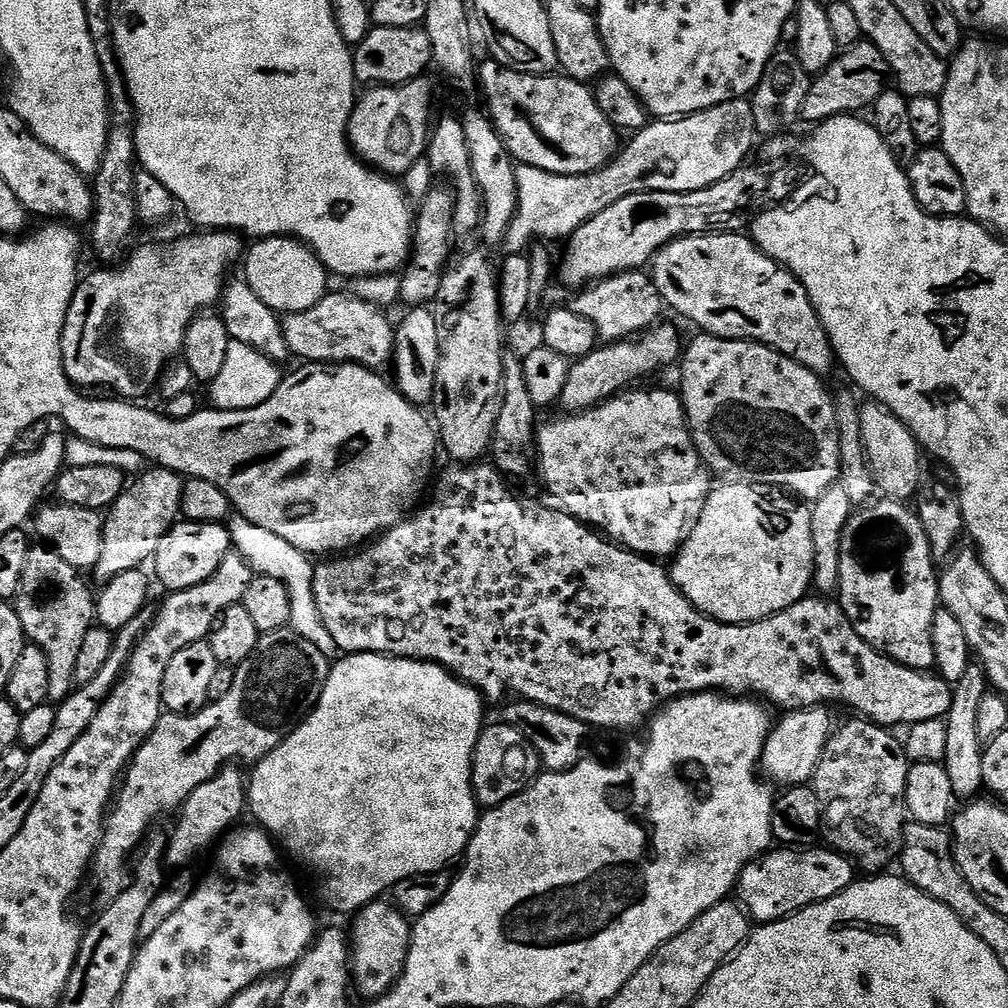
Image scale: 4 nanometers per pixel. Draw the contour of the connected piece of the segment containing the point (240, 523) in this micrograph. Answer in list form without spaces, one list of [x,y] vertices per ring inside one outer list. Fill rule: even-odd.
[[[233,515],[227,521],[226,527],[232,536],[235,551],[253,565],[259,566],[264,560],[264,552],[260,548],[265,548],[268,552],[274,551],[273,553],[278,556],[288,556],[288,560],[278,560],[273,564],[262,565],[261,568],[258,568],[259,575],[281,580],[286,585],[290,594],[290,627],[292,631],[297,636],[304,637],[308,642],[314,643],[314,646],[318,647],[318,650],[325,654],[329,660],[335,659],[339,655],[339,648],[330,636],[330,632],[326,630],[325,623],[322,622],[322,618],[318,614],[317,603],[314,602],[313,570],[315,565],[313,561],[305,553],[287,544],[285,540],[279,540],[277,536],[270,534],[270,530],[262,530],[262,526],[250,522],[245,516]]]

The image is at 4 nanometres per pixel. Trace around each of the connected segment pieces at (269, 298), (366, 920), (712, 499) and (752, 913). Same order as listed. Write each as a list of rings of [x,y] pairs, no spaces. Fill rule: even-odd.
[[[287,236],[260,238],[247,249],[243,279],[277,314],[310,310],[329,291],[330,273],[307,244]],[[248,256],[248,261],[247,260]]]
[[[381,898],[373,900],[355,913],[350,928],[350,980],[367,998],[383,996],[404,972],[408,947],[412,945],[413,925],[395,903]]]
[[[720,482],[709,491],[706,502],[702,510],[695,517],[694,523],[689,527],[683,544],[680,545],[675,553],[674,559],[670,564],[670,575],[673,582],[682,590],[685,598],[694,605],[699,612],[704,612],[710,618],[720,620],[724,624],[749,624],[758,622],[762,618],[770,618],[790,606],[794,602],[803,600],[809,595],[812,583],[812,563],[814,562],[814,538],[812,537],[812,509],[807,503],[792,500],[779,500],[775,496],[777,493],[772,490],[765,490],[763,487],[747,482]]]
[[[776,846],[759,856],[757,860],[751,860],[744,867],[740,879],[736,882],[734,892],[735,895],[740,895],[739,903],[757,925],[773,924],[775,920],[785,920],[787,916],[792,916],[795,912],[800,912],[803,908],[818,903],[819,900],[834,898],[842,890],[849,888],[857,879],[858,872],[853,861],[843,852],[838,852],[831,846],[812,847],[816,846]]]

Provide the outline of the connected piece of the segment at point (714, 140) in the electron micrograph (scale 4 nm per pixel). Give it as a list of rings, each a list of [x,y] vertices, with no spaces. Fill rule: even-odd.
[[[745,98],[720,103],[693,115],[651,121],[647,127],[640,129],[629,139],[631,141],[628,146],[625,149],[623,147],[614,159],[598,171],[587,172],[585,175],[556,175],[538,167],[531,167],[529,164],[517,165],[515,180],[518,207],[503,236],[501,253],[504,256],[523,255],[534,239],[565,241],[595,214],[600,214],[602,210],[606,210],[631,193],[690,193],[705,189],[706,186],[713,185],[714,182],[736,172],[747,161],[745,158],[751,152],[756,139],[752,103]]]

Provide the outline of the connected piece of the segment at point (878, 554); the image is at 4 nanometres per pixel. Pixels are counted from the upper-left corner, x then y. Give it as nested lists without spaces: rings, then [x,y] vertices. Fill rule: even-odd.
[[[876,498],[853,511],[840,536],[838,603],[856,633],[871,648],[877,648],[891,660],[911,668],[921,670],[936,668],[931,624],[940,604],[938,562],[932,557],[930,538],[926,538],[926,530],[922,530],[922,522],[905,501]]]

